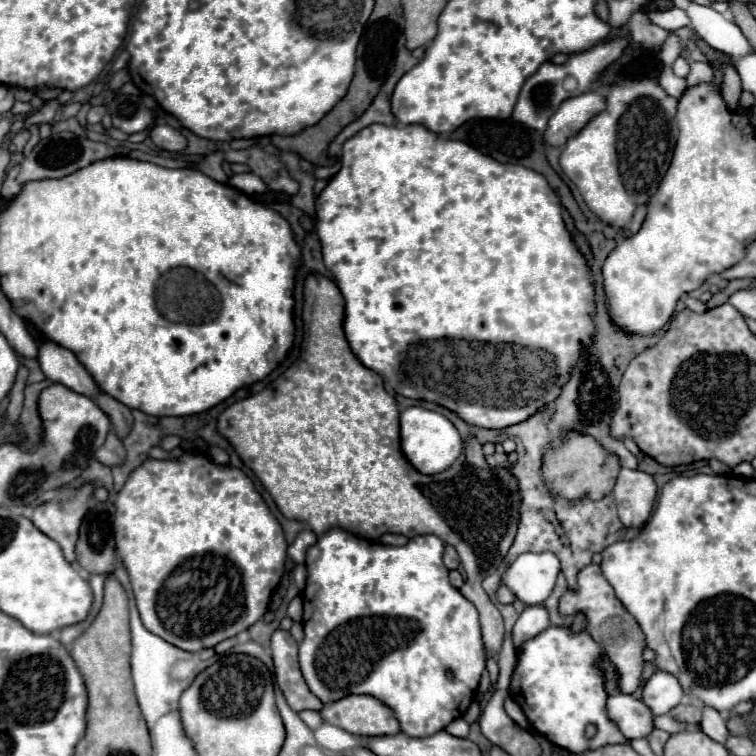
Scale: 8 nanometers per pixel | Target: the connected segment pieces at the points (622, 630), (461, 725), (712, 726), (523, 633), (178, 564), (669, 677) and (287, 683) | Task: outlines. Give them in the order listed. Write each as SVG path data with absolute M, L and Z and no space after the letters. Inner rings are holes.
M598 564L586 566L578 574L576 588L568 590L560 598L560 614L574 614L574 612L584 612L586 614L586 618L588 618L586 630L606 650L606 656L618 668L618 672L620 672L620 690L624 694L634 694L640 688L640 676L642 676L642 670L644 670L642 652L646 648L646 636L644 636L640 624L636 622L636 618L616 598L614 588L602 576L602 570L600 570Z
M456 718L446 726L446 732L450 732L452 736L458 736L458 738L466 738L468 736L468 722L464 718Z
M706 706L702 708L702 712L704 712L704 726L702 726L702 730L710 732L706 736L710 736L712 740L724 744L726 736L728 736L728 728L726 728L726 722L724 722L722 714L714 712L714 708L706 708Z
M544 604L526 606L524 612L518 616L518 622L514 624L514 630L512 630L514 646L520 648L528 638L534 638L548 626L550 626L550 616L548 616L548 610Z
M186 450L178 458L148 458L128 476L116 494L114 506L116 552L128 570L142 624L152 634L182 650L200 652L248 630L264 616L284 574L288 544L280 522L256 492L250 476L240 468L216 464L202 454ZM190 592L200 596L188 598Z
M658 670L644 686L644 704L652 708L654 714L668 714L678 702L684 700L684 690L678 678L670 672Z
M276 630L272 634L272 660L274 660L274 672L276 672L276 682L290 704L296 712L300 710L320 710L322 702L308 690L302 672L298 668L298 644L290 636L290 632Z

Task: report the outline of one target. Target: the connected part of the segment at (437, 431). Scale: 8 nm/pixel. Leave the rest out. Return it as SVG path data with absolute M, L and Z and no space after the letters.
M412 406L400 414L400 436L402 436L402 450L406 458L422 474L438 474L446 470L464 450L464 442L456 426L440 412L422 406Z

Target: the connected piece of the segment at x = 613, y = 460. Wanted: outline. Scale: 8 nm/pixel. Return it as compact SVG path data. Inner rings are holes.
M570 432L562 446L556 446L554 450L546 452L542 472L544 472L546 486L556 496L576 500L580 496L590 494L590 498L600 500L612 492L620 468L622 468L620 458L616 454L608 452L596 438Z

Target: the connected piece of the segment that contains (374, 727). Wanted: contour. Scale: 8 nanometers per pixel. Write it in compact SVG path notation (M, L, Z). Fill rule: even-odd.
M344 696L342 700L326 704L320 716L328 724L366 738L400 732L400 724L392 710L372 696Z

